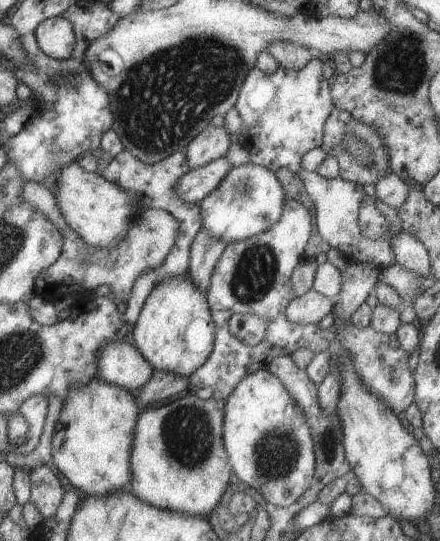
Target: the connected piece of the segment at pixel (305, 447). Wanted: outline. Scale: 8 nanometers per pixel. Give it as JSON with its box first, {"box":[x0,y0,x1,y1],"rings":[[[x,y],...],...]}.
{"box":[222,369,315,508],"rings":[[[259,369],[239,380],[239,384],[223,402],[222,441],[237,478],[255,488],[267,503],[282,508],[293,504],[309,488],[315,466],[312,436],[301,407],[291,398],[279,378],[275,378],[266,369]]]}

